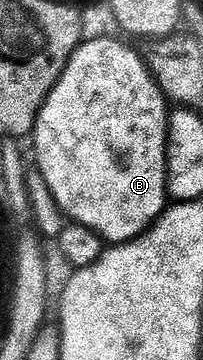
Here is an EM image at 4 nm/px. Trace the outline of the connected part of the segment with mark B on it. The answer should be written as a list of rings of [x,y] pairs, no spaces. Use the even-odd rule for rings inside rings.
[[[96,37],[93,41],[85,40],[76,49],[75,55],[68,60],[66,71],[61,75],[60,82],[52,89],[52,94],[46,99],[40,114],[36,116],[36,161],[38,172],[44,177],[48,189],[60,208],[75,224],[90,227],[97,235],[103,237],[108,243],[127,243],[134,237],[139,237],[145,229],[155,222],[156,218],[164,212],[168,195],[168,118],[169,110],[166,108],[163,93],[160,92],[152,74],[148,71],[145,60],[135,53],[128,45],[120,41],[111,41],[108,37]]]

